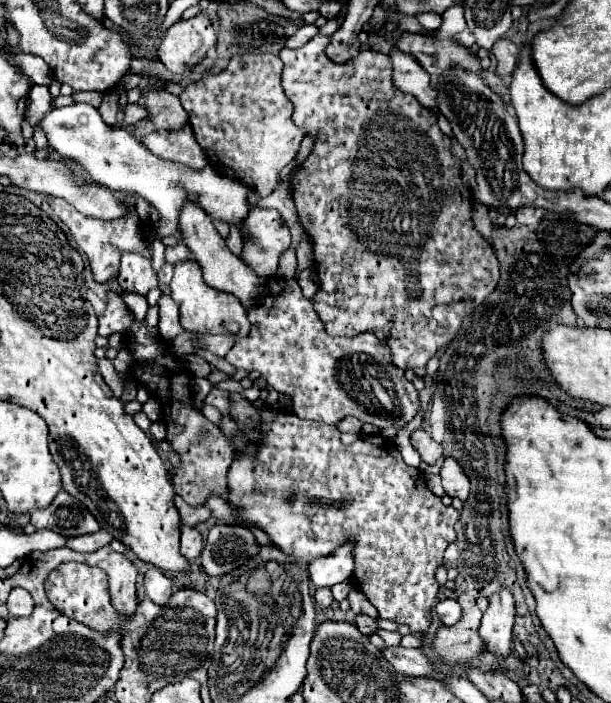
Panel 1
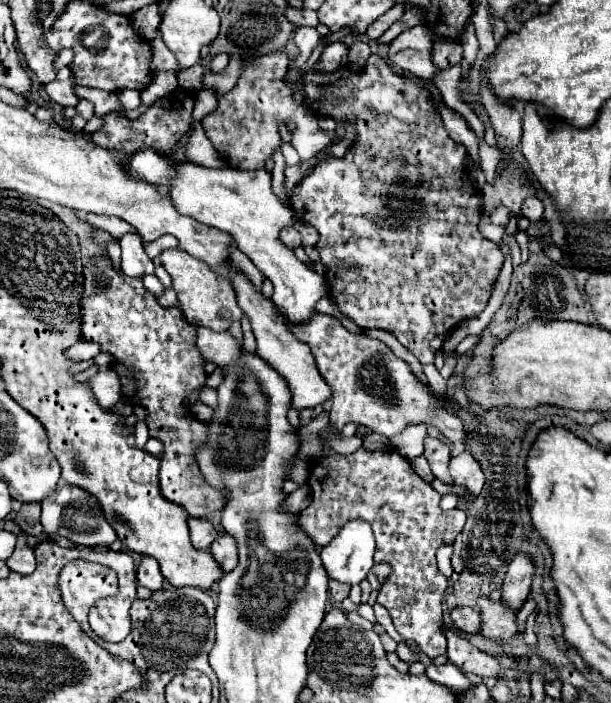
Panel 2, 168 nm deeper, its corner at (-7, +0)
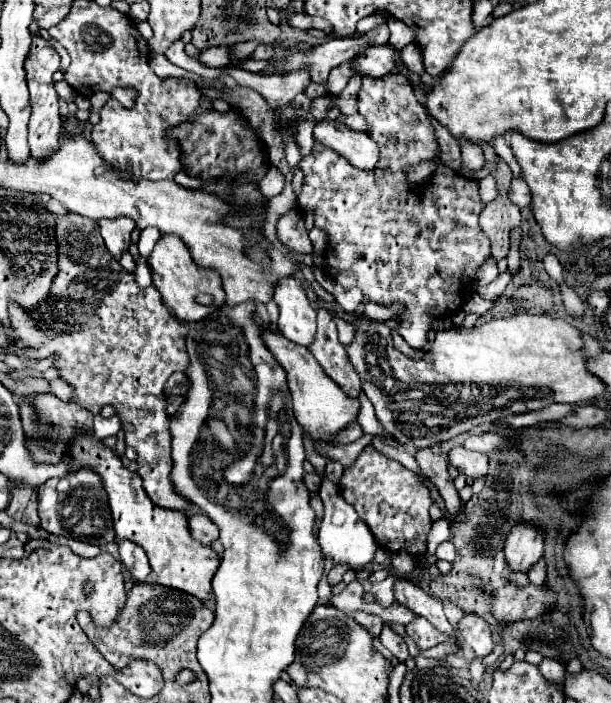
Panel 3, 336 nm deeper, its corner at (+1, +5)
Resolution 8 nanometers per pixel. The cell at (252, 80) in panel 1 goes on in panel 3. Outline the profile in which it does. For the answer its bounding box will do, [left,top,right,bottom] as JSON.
[314,120,380,172]

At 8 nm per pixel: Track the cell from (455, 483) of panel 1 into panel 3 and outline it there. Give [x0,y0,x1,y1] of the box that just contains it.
[448,448,488,478]

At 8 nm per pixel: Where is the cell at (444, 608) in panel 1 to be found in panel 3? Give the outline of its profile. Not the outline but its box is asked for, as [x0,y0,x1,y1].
[458,614,494,658]

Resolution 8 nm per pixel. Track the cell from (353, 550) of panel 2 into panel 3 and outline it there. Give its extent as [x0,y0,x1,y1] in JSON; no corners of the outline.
[318,480,380,570]

